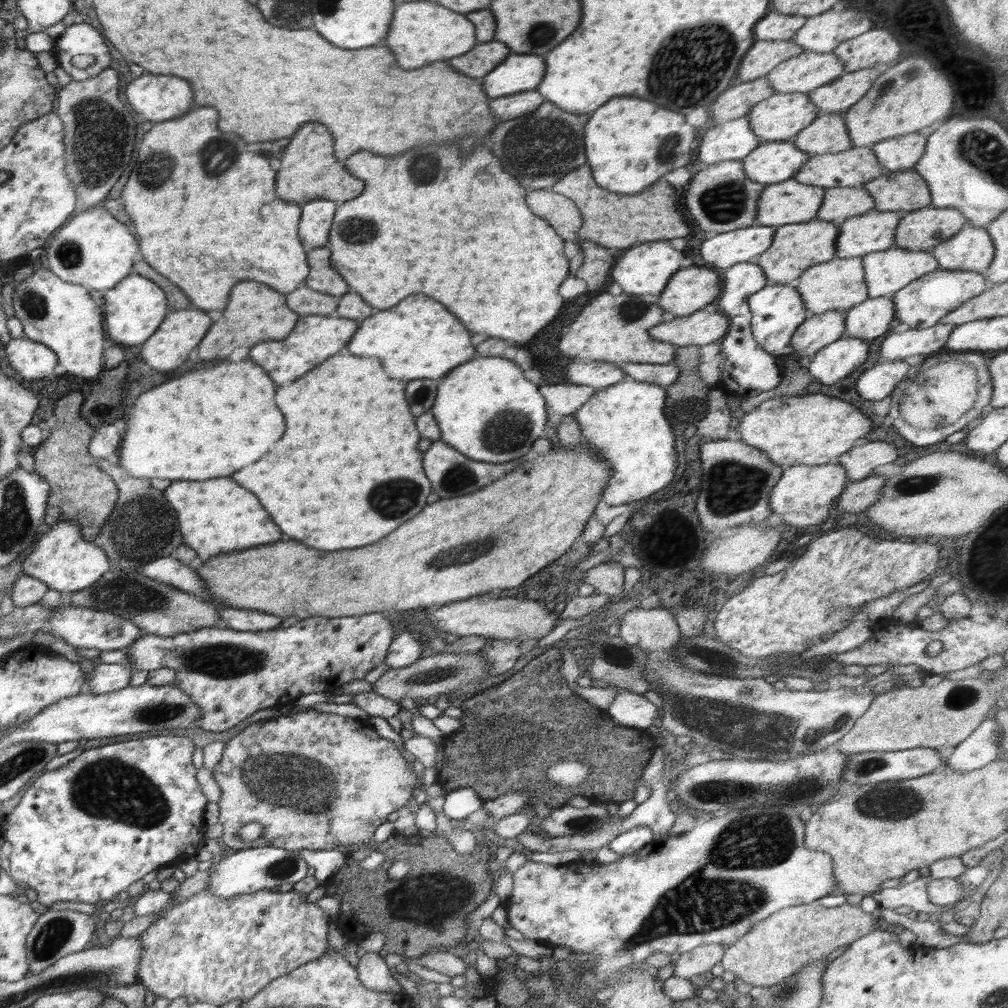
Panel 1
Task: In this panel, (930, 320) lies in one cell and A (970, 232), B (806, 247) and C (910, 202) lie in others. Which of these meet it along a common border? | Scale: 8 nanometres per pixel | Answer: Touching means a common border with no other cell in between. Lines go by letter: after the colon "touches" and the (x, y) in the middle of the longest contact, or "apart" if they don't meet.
A: touches (960, 269)
B: apart
C: apart

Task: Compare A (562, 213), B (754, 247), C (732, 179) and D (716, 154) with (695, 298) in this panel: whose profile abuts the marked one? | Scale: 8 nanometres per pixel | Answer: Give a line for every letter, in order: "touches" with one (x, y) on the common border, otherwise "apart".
A: apart
B: touches (708, 265)
C: apart
D: apart

